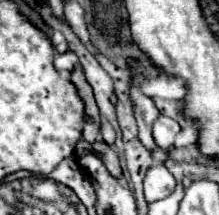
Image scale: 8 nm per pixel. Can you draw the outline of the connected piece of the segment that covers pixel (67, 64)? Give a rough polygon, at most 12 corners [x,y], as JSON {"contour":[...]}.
{"contour":[[72,51],[54,57],[54,67],[60,75],[74,69],[76,55]]}

